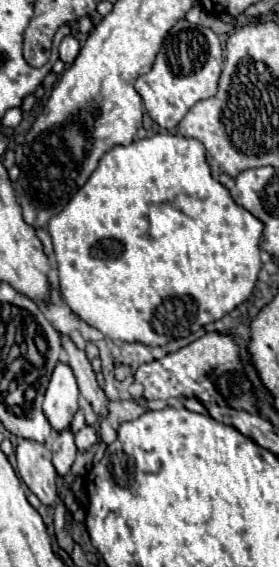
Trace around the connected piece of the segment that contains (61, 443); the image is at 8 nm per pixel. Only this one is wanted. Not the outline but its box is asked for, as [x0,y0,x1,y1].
[52,430,78,478]

